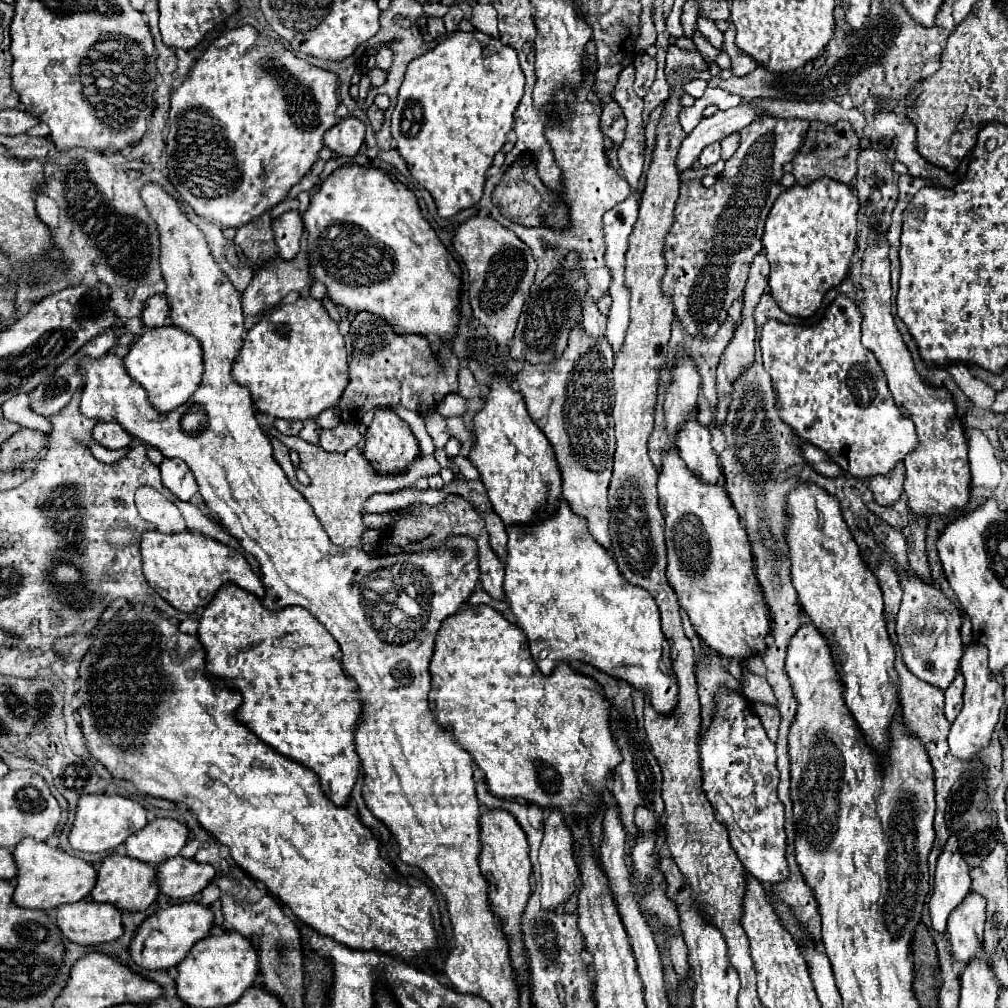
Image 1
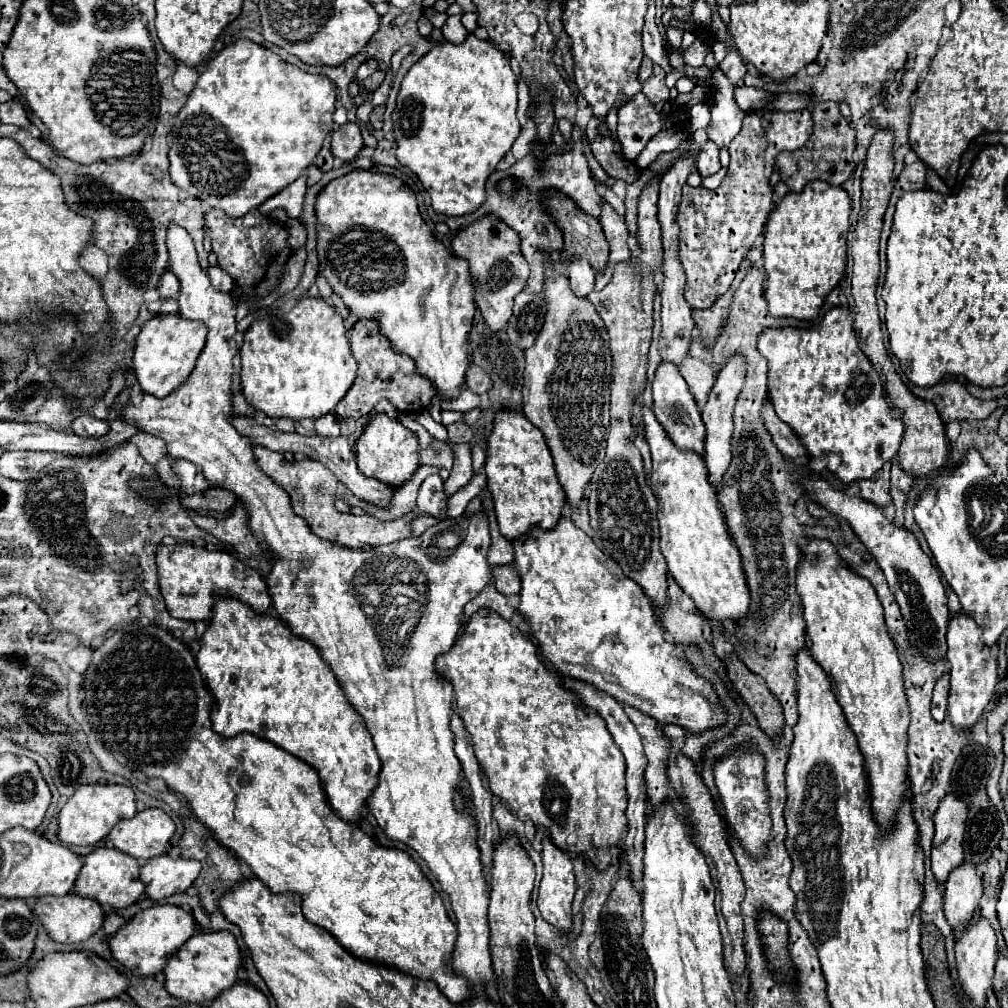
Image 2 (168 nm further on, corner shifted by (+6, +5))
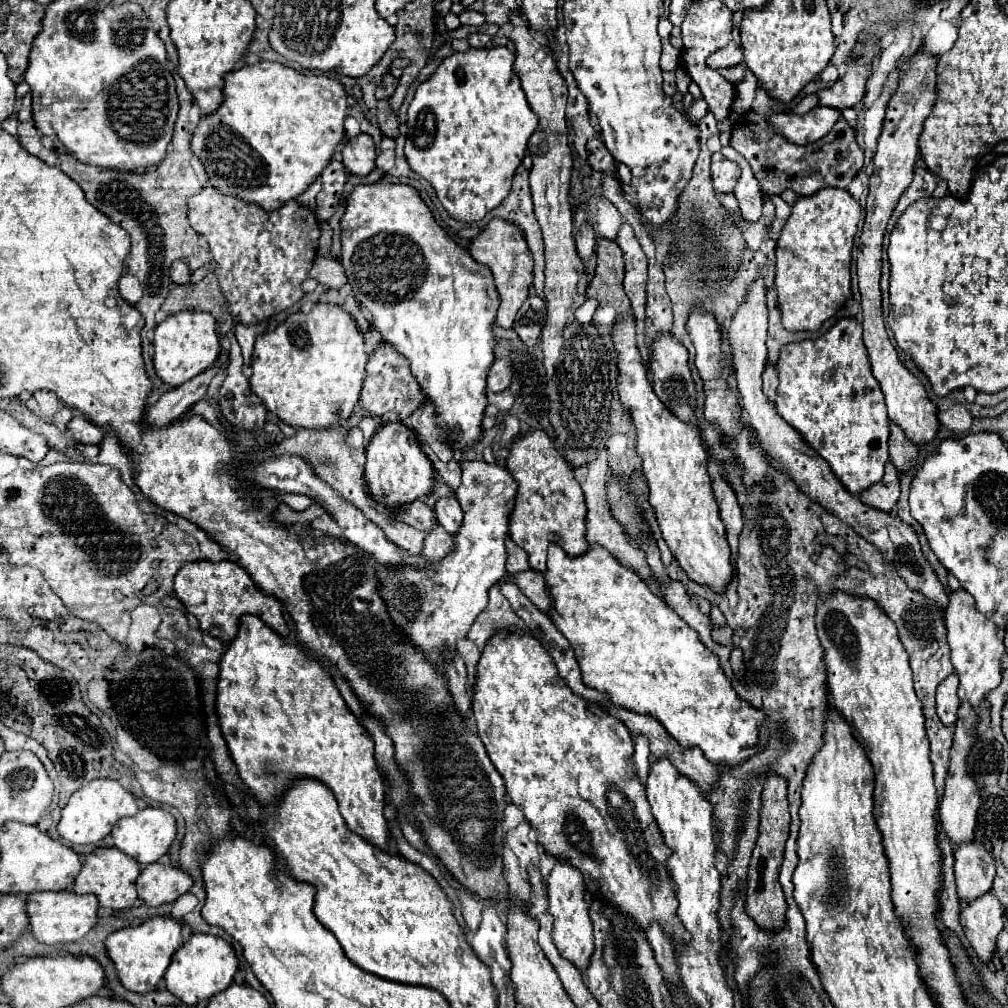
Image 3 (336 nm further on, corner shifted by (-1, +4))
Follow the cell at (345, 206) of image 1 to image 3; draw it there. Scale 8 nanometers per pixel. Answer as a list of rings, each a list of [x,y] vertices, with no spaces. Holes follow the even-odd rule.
[[[358,184],[346,198],[346,212],[340,220],[342,254],[340,264],[352,286],[354,298],[372,314],[372,326],[408,362],[424,394],[434,402],[440,424],[448,426],[450,440],[460,448],[476,444],[484,418],[486,370],[494,362],[492,322],[498,310],[498,294],[488,266],[478,264],[468,250],[452,242],[436,224],[430,208],[418,190],[408,184]]]

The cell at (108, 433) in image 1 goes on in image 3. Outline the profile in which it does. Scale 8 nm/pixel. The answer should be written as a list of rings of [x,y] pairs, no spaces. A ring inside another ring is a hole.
[[[80,414],[70,420],[68,428],[72,430],[74,440],[80,442],[80,444],[98,444],[102,440],[102,436],[104,436],[100,426],[96,426],[94,422],[90,422],[88,418],[84,418]]]

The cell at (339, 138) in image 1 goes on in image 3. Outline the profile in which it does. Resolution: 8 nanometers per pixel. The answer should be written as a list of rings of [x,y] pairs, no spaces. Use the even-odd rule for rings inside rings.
[[[360,134],[346,140],[342,156],[344,156],[344,166],[348,172],[364,176],[374,168],[376,146],[368,134]]]

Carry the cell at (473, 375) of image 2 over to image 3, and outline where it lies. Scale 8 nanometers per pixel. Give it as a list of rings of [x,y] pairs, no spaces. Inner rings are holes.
[[[496,360],[488,372],[488,392],[502,392],[510,384],[510,360]]]

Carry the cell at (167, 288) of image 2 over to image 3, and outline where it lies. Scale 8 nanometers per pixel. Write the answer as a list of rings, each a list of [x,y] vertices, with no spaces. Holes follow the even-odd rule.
[[[178,260],[178,262],[174,262],[172,268],[170,268],[170,278],[172,278],[174,284],[186,286],[186,284],[190,282],[190,268],[188,268],[182,260]]]

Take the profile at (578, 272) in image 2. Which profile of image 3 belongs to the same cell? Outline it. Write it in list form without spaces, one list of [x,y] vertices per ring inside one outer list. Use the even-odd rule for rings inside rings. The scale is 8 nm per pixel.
[[[582,226],[582,230],[576,232],[576,248],[578,248],[578,256],[582,258],[584,264],[590,262],[590,258],[594,254],[594,244],[596,244],[594,230],[590,230],[590,226]]]

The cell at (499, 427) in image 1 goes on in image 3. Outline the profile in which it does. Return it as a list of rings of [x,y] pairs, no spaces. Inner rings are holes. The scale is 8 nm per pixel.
[[[534,430],[516,436],[510,444],[506,470],[518,482],[518,496],[514,510],[510,514],[510,538],[528,552],[530,566],[538,572],[546,570],[546,550],[552,538],[556,538],[556,542],[572,556],[582,554],[588,546],[584,538],[586,534],[584,492],[578,480],[574,478],[574,470],[566,466],[566,460],[554,448],[548,434],[544,430]]]

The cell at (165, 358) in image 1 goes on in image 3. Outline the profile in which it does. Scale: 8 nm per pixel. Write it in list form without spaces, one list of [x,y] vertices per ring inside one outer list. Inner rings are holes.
[[[186,310],[178,314],[170,314],[164,322],[160,322],[154,328],[154,370],[160,376],[160,380],[166,386],[182,386],[190,378],[204,372],[208,366],[214,364],[218,358],[220,346],[218,346],[218,332],[216,332],[216,320],[208,312],[192,312]]]

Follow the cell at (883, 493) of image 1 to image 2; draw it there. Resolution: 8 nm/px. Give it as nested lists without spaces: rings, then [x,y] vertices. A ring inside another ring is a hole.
[[[885,463],[881,467],[881,471],[873,477],[873,479],[865,479],[859,481],[859,489],[861,489],[861,497],[875,503],[877,507],[883,507],[887,503],[891,503],[891,495],[889,495],[889,469],[891,463]]]

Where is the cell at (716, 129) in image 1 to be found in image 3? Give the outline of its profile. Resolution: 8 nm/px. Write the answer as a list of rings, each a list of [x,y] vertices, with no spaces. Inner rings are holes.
[[[868,42],[864,46],[864,50],[860,52],[858,60],[852,60],[852,64],[848,66],[844,78],[840,78],[832,86],[816,92],[818,106],[842,110],[842,108],[860,104],[862,96],[866,92],[866,80],[872,74],[874,58],[878,58],[878,52],[874,52],[874,42]]]

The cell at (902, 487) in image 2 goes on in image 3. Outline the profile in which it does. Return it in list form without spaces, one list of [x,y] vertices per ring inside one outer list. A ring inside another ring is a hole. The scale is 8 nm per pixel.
[[[892,424],[892,434],[890,434],[890,460],[894,462],[900,474],[910,472],[910,468],[918,460],[918,450],[904,438],[904,432],[896,424]]]

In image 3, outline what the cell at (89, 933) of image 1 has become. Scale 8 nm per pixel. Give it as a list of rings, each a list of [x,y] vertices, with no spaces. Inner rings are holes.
[[[38,892],[26,898],[30,928],[34,938],[44,944],[66,944],[82,940],[98,922],[98,900],[94,894],[72,894],[72,892]]]

